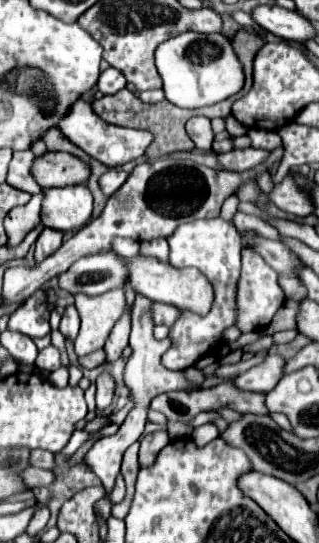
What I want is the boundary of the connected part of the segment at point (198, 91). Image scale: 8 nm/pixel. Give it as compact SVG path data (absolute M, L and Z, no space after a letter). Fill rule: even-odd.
M186 31L186 33L180 33L178 37L164 41L156 49L156 67L158 67L158 73L164 81L166 99L178 107L184 107L184 109L198 109L198 107L208 107L208 105L220 103L220 101L236 95L244 87L244 67L242 67L238 55L234 53L232 41L222 33L204 35L204 33Z

